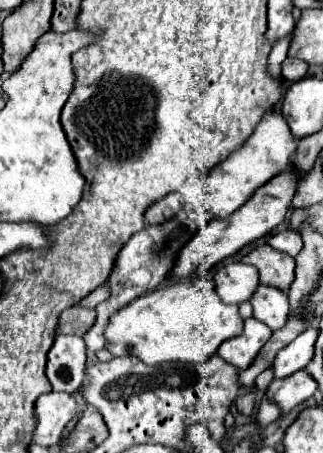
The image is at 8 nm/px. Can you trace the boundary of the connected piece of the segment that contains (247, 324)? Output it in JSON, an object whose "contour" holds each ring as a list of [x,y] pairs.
{"contour":[[[250,317],[244,321],[244,333],[240,337],[222,343],[218,347],[218,355],[240,371],[248,369],[250,363],[256,359],[258,351],[264,347],[264,343],[270,337],[272,337],[272,329]]]}

